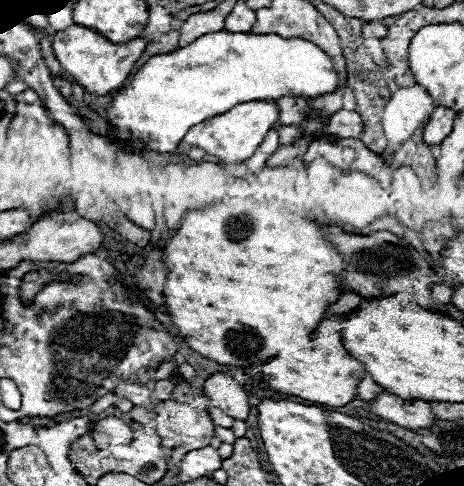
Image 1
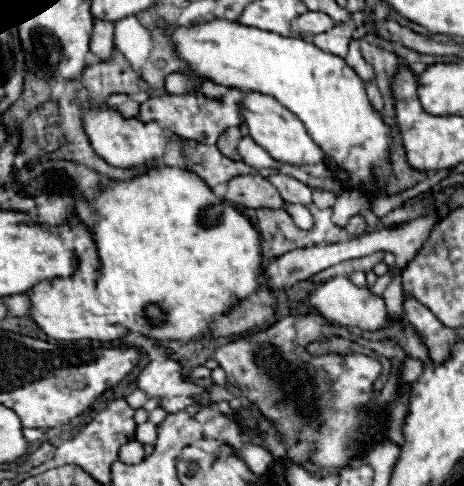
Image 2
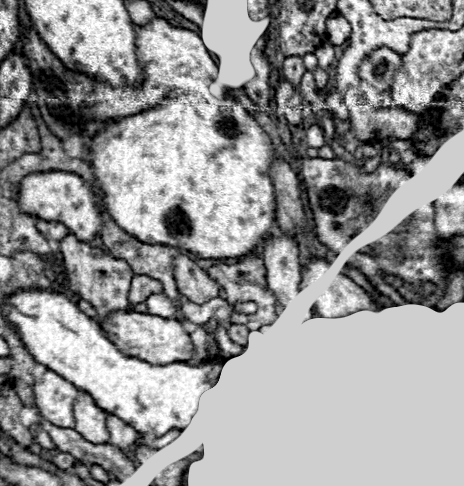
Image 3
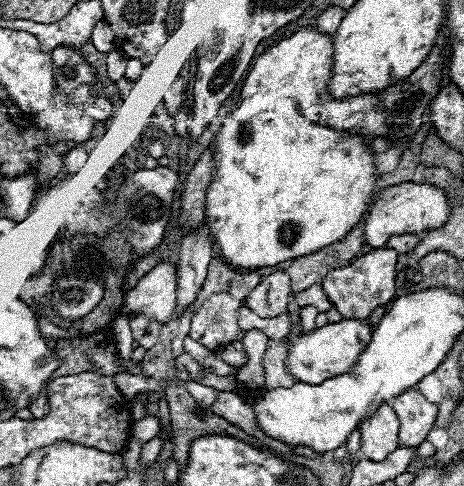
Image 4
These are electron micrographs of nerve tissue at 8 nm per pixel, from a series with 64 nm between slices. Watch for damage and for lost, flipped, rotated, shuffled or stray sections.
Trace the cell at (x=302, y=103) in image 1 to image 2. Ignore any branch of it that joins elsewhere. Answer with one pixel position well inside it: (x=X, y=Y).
(x=196, y=116)

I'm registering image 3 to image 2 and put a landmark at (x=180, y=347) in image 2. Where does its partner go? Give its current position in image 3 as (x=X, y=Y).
(x=284, y=139)

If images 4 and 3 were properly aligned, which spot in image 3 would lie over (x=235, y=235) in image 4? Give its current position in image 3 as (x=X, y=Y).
(x=234, y=223)

